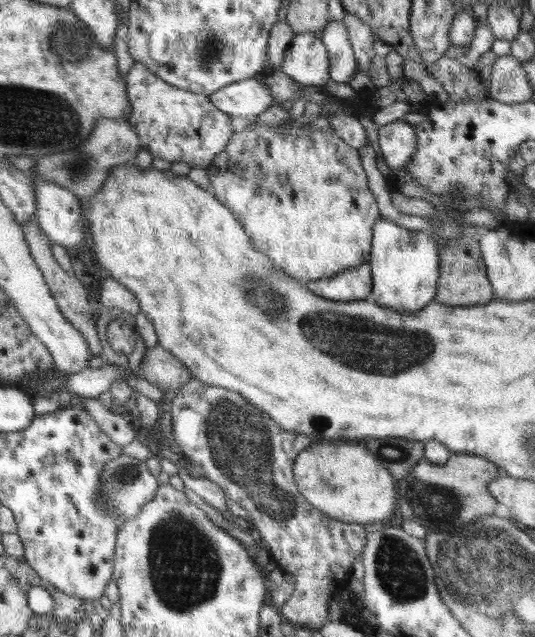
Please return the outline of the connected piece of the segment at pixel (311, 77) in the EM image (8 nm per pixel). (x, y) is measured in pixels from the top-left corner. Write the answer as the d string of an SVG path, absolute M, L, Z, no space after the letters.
M313 32L294 34L280 69L302 85L323 88L330 78L328 50Z

